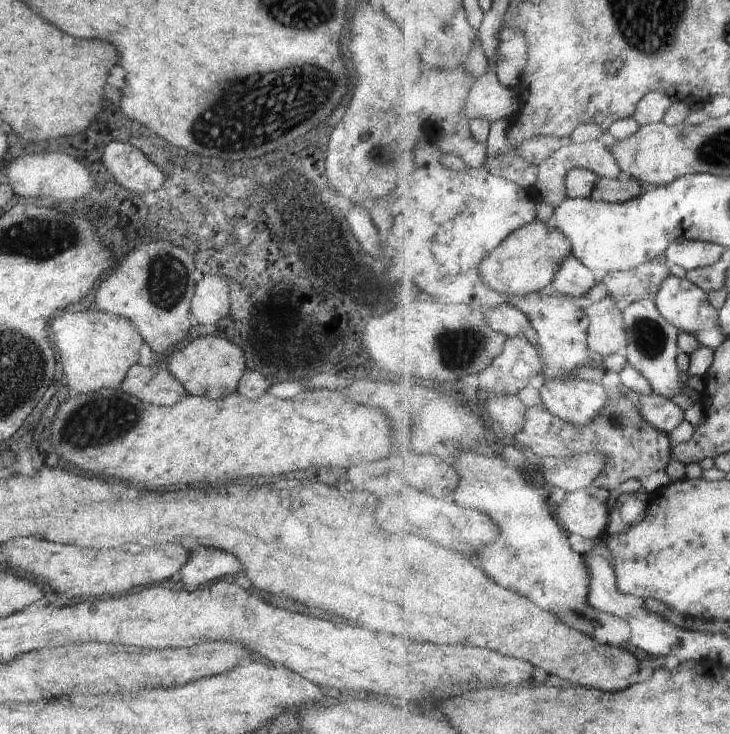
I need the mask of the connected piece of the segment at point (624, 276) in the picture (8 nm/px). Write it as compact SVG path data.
M657 259L629 272L612 272L604 282L610 296L617 300L618 308L625 311L638 300L656 300L666 280L672 276L670 267L664 259Z

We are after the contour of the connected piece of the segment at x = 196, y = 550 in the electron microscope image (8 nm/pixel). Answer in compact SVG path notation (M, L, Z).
M194 546L190 550L190 556L186 560L186 564L182 566L180 574L182 574L182 582L188 586L202 586L210 580L218 580L218 578L226 578L232 576L234 572L240 570L240 564L226 552L214 550L214 548L202 548L202 546Z

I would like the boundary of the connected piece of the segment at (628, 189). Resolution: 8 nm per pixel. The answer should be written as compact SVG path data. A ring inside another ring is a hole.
M625 176L620 179L604 177L598 181L593 198L602 202L625 203L642 196L644 193L642 184L635 177Z

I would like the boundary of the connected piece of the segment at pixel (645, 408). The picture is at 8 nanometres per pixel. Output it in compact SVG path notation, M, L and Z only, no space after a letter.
M656 393L641 397L641 411L650 424L665 433L672 434L686 420L685 410L674 399Z

